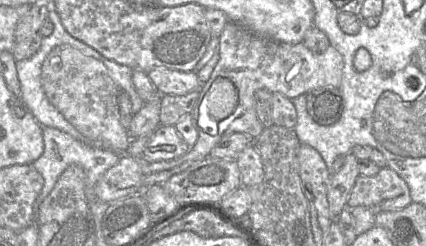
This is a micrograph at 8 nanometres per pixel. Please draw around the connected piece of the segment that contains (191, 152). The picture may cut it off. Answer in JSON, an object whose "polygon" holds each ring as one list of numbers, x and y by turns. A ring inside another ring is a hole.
{"polygon":[[228,21,218,35,219,60,210,79,200,86,200,95,190,113,197,129,198,138,189,150,171,160,149,162,144,167,143,187,163,184,197,160,209,155,223,136,244,133,253,140,265,127,255,110,255,92,266,89,280,92,289,99,322,87,339,87,344,61,342,55,331,45,323,53,314,53,302,43,284,43,259,36,247,28]]}

